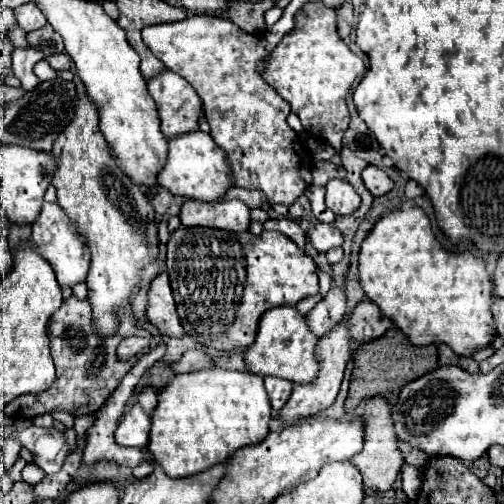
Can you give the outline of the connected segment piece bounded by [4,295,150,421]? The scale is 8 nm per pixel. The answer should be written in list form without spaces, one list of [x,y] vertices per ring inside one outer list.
[[[76,295],[66,299],[60,305],[60,309],[50,317],[48,335],[50,335],[52,357],[54,357],[54,365],[56,365],[56,381],[52,383],[52,387],[48,387],[42,393],[22,395],[22,397],[16,397],[14,401],[10,401],[4,407],[4,413],[8,417],[12,417],[14,421],[16,419],[34,419],[42,413],[52,413],[52,411],[68,411],[74,417],[94,415],[106,403],[106,399],[118,387],[122,377],[132,369],[132,365],[142,355],[142,353],[138,353],[130,361],[118,361],[116,359],[118,343],[132,335],[150,337],[150,333],[136,329],[132,309],[126,307],[126,313],[122,313],[122,325],[118,327],[118,333],[114,333],[114,337],[106,337],[106,341],[98,341],[98,337],[94,337],[90,301],[88,299],[82,301]]]

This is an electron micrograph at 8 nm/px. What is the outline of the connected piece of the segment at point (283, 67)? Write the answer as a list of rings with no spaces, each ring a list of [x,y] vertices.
[[[322,1],[304,3],[296,13],[294,23],[294,29],[284,35],[270,53],[262,77],[282,99],[292,105],[292,111],[300,117],[308,133],[340,151],[342,135],[350,123],[346,95],[352,81],[366,73],[364,61],[338,37],[336,11],[322,5]]]

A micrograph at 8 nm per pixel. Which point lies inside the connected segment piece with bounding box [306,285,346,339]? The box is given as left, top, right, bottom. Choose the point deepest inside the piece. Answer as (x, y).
(330, 310)

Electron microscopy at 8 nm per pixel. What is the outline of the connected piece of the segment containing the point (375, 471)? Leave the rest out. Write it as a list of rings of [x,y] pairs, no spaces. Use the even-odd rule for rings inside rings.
[[[372,397],[366,403],[366,409],[362,413],[362,423],[366,425],[366,437],[364,437],[364,449],[350,459],[354,467],[362,473],[362,483],[366,489],[372,491],[388,491],[392,483],[396,481],[400,467],[404,465],[404,457],[398,451],[398,439],[394,437],[394,427],[390,419],[390,407],[384,397]]]

